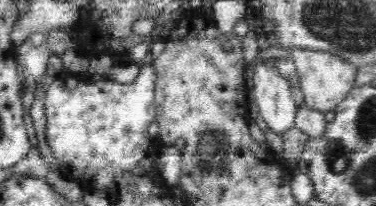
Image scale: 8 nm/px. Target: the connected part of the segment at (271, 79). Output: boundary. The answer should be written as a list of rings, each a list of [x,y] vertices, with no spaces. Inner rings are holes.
[[[269,58],[266,61],[259,61],[254,65],[253,94],[255,104],[258,107],[258,114],[265,120],[269,128],[276,134],[283,134],[294,126],[294,120],[298,106],[291,97],[290,82],[278,70],[277,58]]]

